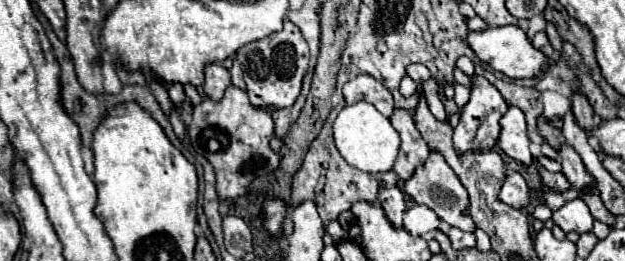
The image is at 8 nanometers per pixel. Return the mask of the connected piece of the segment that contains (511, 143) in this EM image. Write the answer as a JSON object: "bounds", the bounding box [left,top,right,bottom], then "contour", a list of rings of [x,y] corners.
{"bounds":[498,106,532,166],"contour":[[[510,106],[506,116],[500,120],[502,132],[500,132],[500,142],[498,146],[502,148],[502,152],[524,164],[530,166],[532,164],[532,154],[530,154],[530,140],[526,134],[526,120],[522,110],[518,110],[516,106]]]}

